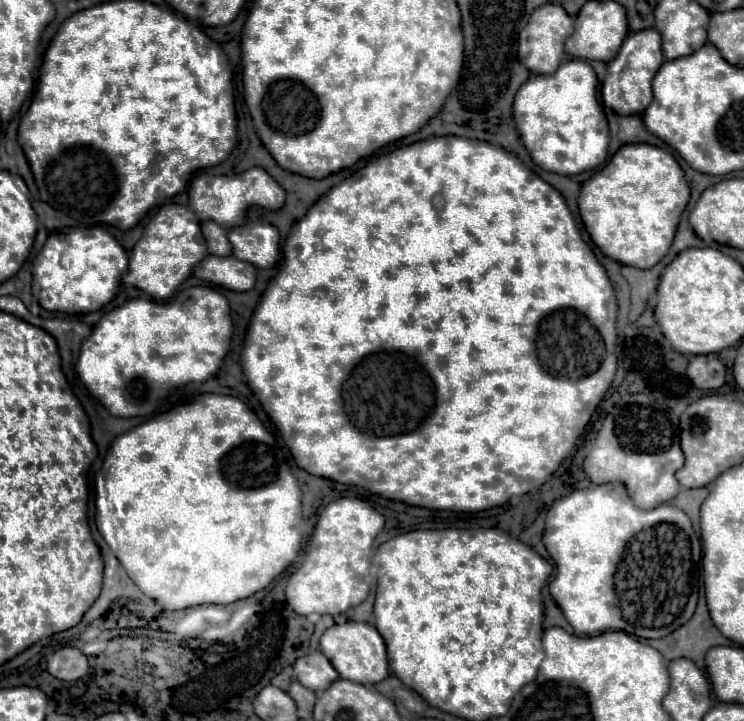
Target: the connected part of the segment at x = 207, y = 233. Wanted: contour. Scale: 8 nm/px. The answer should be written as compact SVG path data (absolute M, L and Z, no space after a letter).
M201 222L201 230L203 230L203 236L207 240L207 250L209 254L215 254L215 256L231 256L231 244L227 240L227 230L221 228L217 222Z

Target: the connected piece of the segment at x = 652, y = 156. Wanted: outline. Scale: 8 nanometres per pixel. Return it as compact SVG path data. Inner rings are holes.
M625 144L617 150L605 168L601 168L583 184L579 194L579 214L591 240L605 256L627 266L653 268L669 250L687 202L689 184L673 154L651 144Z

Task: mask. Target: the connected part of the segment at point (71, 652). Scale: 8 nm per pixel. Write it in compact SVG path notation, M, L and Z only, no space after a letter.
M61 648L49 656L47 672L59 680L77 680L87 672L87 658L77 648Z

